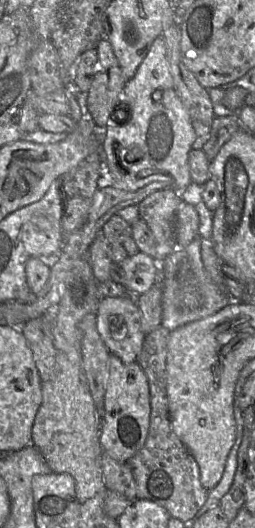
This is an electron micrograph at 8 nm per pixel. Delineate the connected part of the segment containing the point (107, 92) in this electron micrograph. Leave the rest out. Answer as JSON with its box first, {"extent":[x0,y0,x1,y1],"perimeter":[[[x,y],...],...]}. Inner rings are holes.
{"extent":[87,39,126,128],"perimeter":[[[101,39],[95,48],[98,55],[97,70],[87,92],[87,115],[97,128],[105,128],[113,113],[118,123],[125,122],[121,93],[126,80],[108,39]]]}

